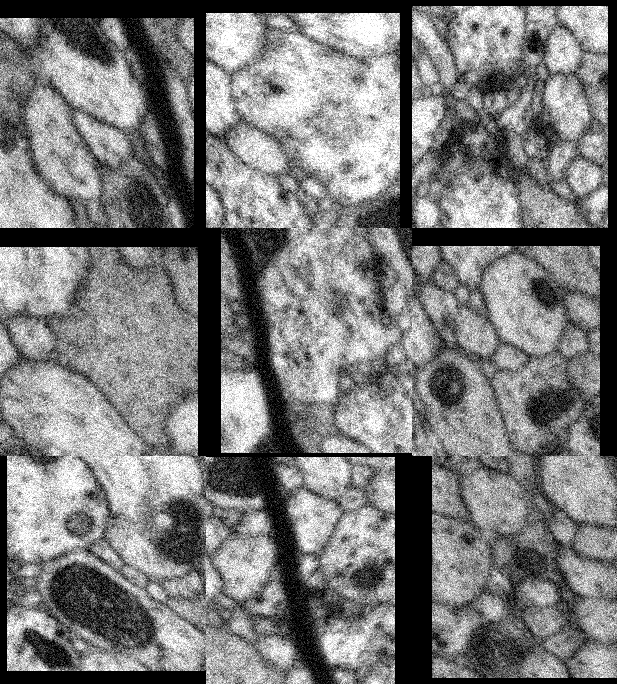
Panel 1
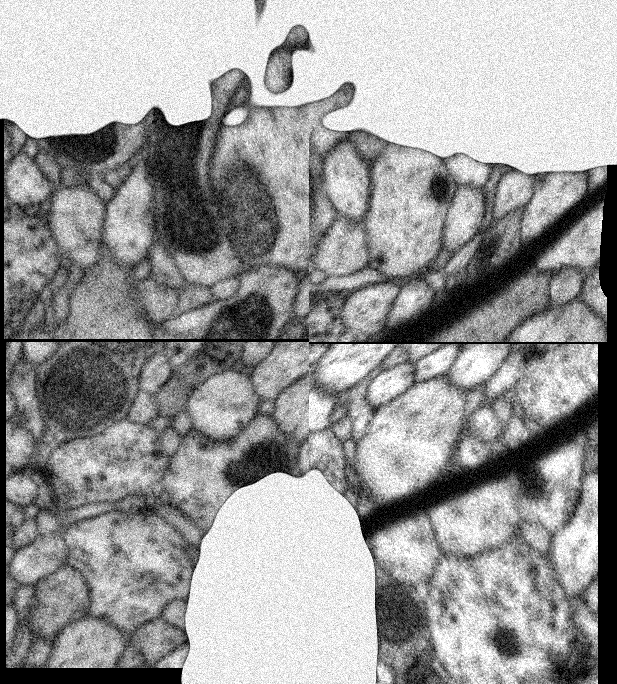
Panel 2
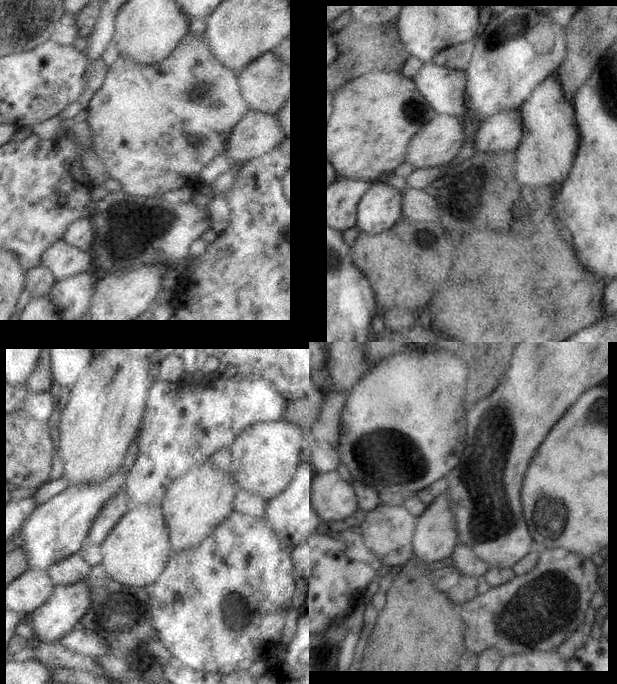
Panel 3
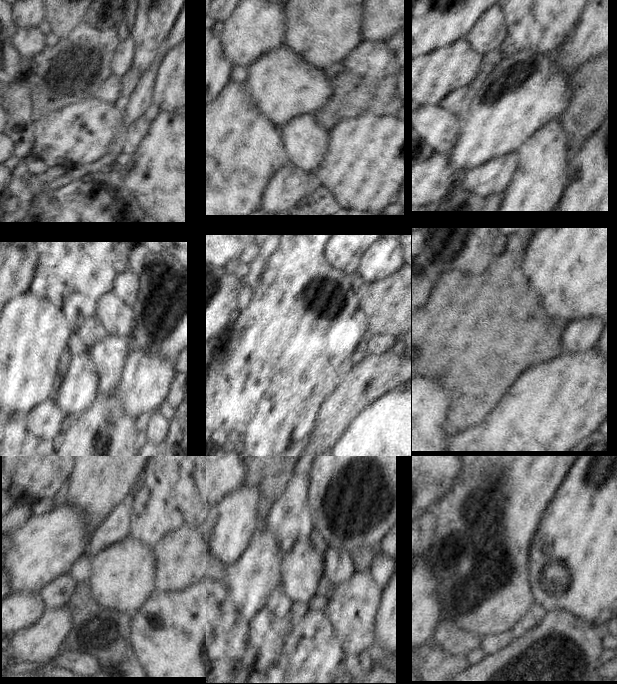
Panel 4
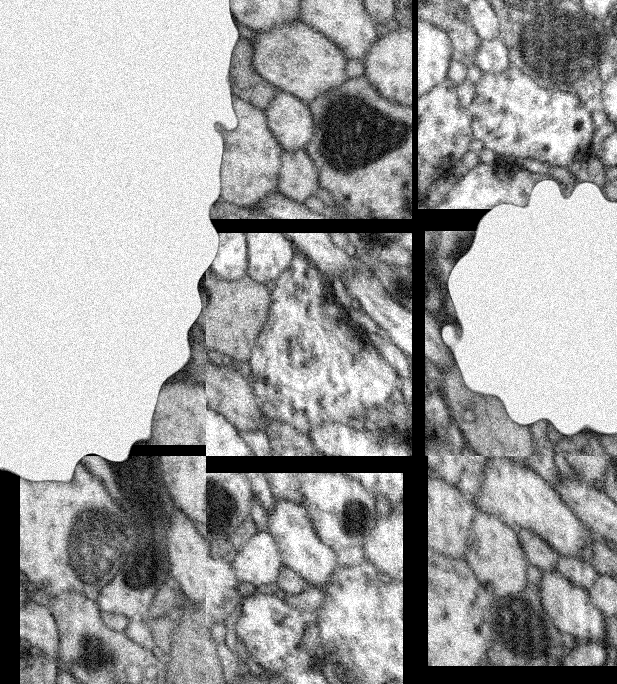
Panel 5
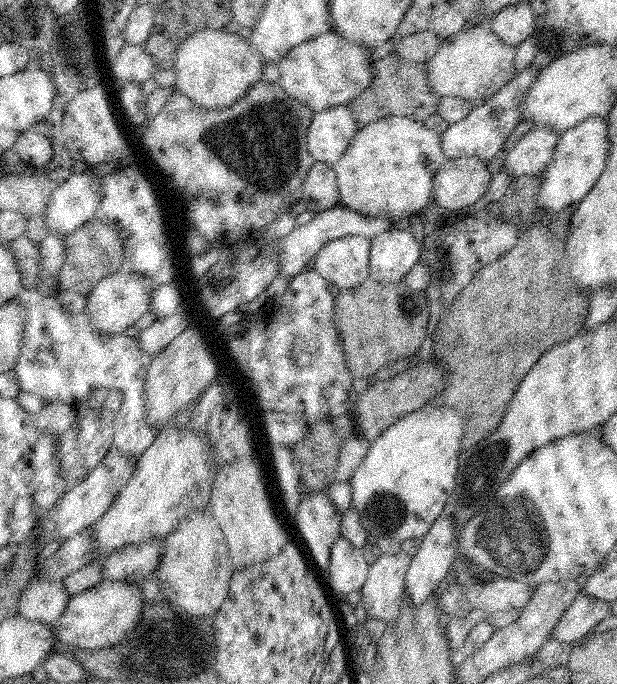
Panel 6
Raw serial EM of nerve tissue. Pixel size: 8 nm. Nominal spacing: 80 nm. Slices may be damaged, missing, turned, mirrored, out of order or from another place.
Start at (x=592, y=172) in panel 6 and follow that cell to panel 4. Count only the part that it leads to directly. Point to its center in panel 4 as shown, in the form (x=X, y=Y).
(x=543, y=159)

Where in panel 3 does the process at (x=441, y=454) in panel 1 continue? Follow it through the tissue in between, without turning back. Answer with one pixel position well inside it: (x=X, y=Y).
(x=113, y=514)

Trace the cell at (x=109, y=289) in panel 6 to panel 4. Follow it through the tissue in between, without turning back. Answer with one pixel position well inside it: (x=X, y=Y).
(x=26, y=347)

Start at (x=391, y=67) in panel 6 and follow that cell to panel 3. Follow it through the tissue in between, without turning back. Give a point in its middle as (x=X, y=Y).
(x=365, y=49)

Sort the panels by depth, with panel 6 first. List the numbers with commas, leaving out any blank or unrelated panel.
6, 5, 2, 3, 4, 1

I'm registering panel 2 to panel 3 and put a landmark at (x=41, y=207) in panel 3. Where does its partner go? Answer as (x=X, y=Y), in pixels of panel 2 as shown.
(x=135, y=586)

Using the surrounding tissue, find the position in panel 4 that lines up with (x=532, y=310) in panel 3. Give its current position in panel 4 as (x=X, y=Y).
(x=500, y=328)

